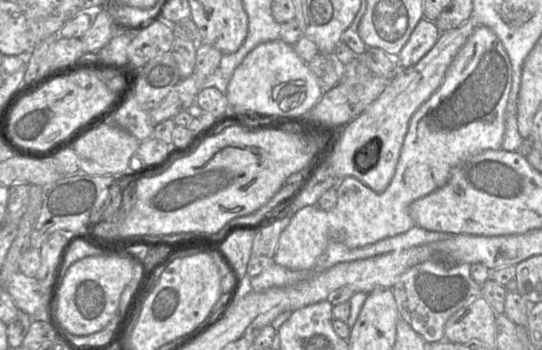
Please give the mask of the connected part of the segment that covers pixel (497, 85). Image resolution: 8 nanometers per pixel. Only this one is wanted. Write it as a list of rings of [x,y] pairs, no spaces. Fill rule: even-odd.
[[[484,25],[476,27],[472,35],[469,37],[467,42],[460,49],[460,51],[458,52],[458,54],[455,56],[452,63],[448,67],[441,86],[432,94],[432,96],[426,102],[424,102],[418,108],[418,110],[412,116],[409,122],[407,134],[403,141],[395,174],[387,189],[382,193],[376,193],[368,186],[366,186],[364,183],[362,183],[361,181],[359,181],[354,177],[349,176],[341,179],[339,181],[339,185],[337,186],[337,195],[338,195],[337,204],[333,209],[326,211],[319,208],[318,205],[309,205],[298,210],[291,216],[288,226],[280,234],[275,255],[273,257],[274,263],[292,271],[313,269],[317,259],[324,253],[331,240],[339,240],[343,242],[348,248],[356,249],[374,244],[386,238],[394,237],[396,235],[405,233],[411,228],[413,228],[416,224],[414,219],[411,217],[409,213],[409,207],[414,201],[423,198],[431,194],[432,192],[436,191],[437,189],[443,187],[448,181],[452,169],[460,162],[474,155],[477,155],[485,150],[501,149],[505,133],[505,112],[511,87],[512,87],[512,64],[509,55],[507,54],[507,51],[505,50],[502,42],[489,27]]]

